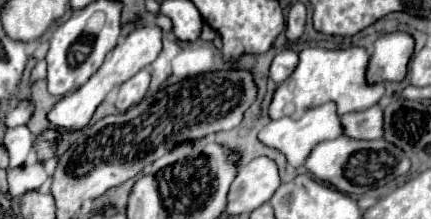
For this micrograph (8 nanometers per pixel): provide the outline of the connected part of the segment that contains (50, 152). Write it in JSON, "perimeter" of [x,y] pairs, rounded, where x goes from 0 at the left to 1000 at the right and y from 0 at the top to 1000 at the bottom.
{"perimeter":[[[114,589],[114,598],[104,598],[100,626],[90,635],[90,653],[86,653],[86,726],[90,726],[95,744],[104,744],[109,726],[128,717],[128,626],[132,626],[132,607]]]}

